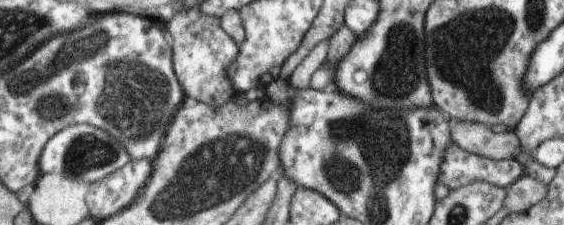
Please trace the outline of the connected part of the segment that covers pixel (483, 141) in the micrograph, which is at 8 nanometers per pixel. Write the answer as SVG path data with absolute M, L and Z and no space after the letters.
M448 118L452 140L466 152L490 160L512 160L520 152L514 130L494 133L490 127L477 122Z

